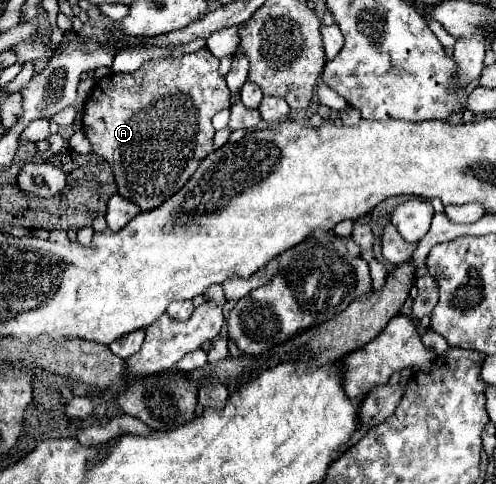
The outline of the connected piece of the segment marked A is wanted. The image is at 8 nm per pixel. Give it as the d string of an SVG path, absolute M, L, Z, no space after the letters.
M203 47L181 57L145 61L135 73L109 73L95 83L91 95L87 97L83 133L93 147L93 153L111 165L119 195L139 205L141 211L155 209L159 203L175 195L191 173L195 173L201 159L215 149L215 129L211 119L215 113L229 107L229 89L217 67L219 59L213 57L207 47Z

